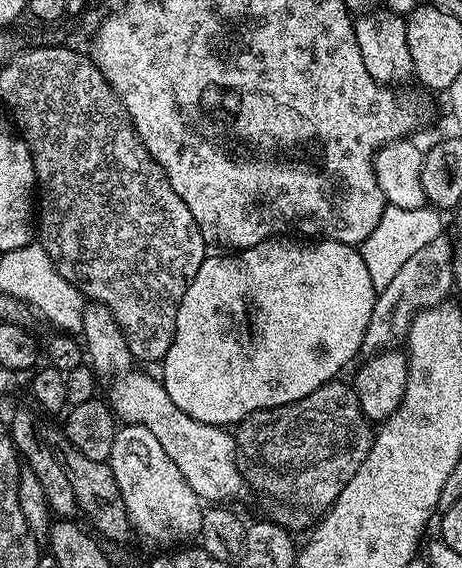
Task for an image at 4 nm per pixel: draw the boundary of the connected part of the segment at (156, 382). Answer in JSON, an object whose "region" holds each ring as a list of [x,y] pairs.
{"region":[[[130,372],[120,375],[112,386],[114,415],[122,423],[137,423],[149,428],[201,500],[209,504],[229,504],[232,498],[247,490],[247,479],[239,469],[237,440],[228,429],[191,420],[187,412],[175,408],[160,377]]]}

